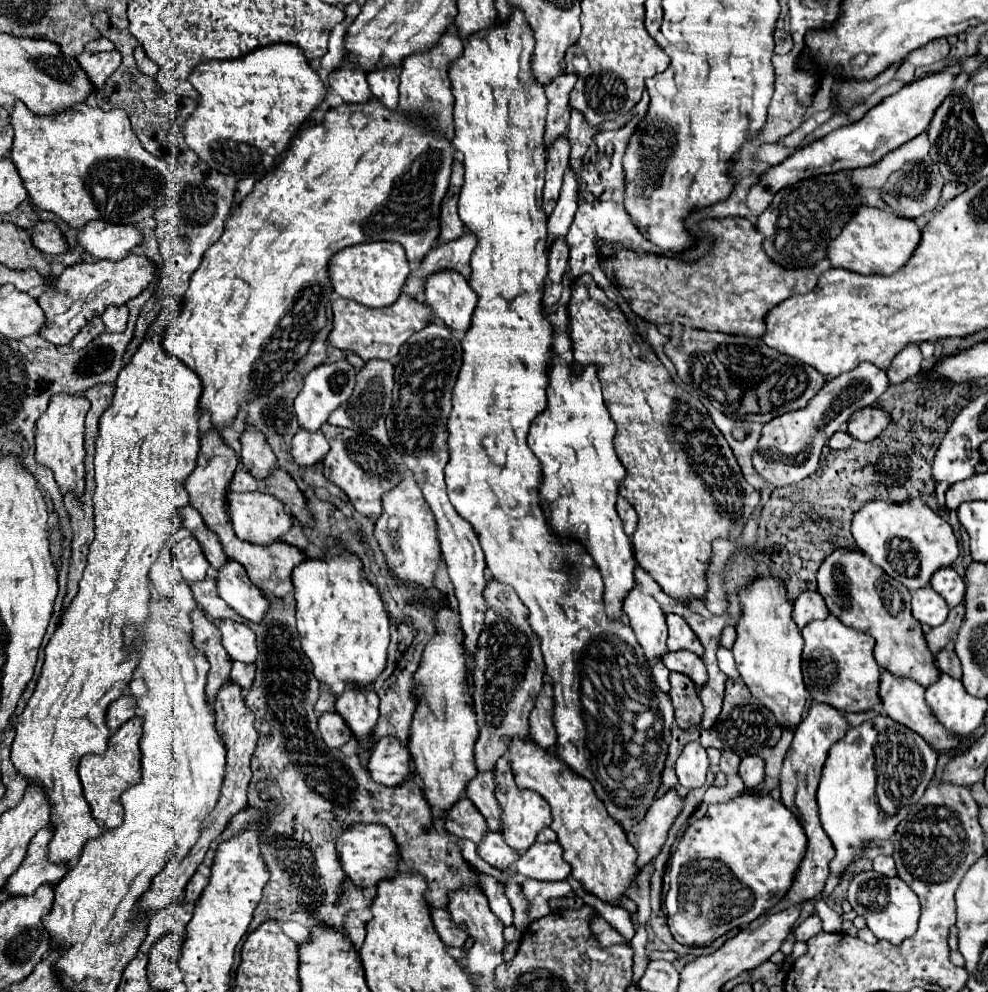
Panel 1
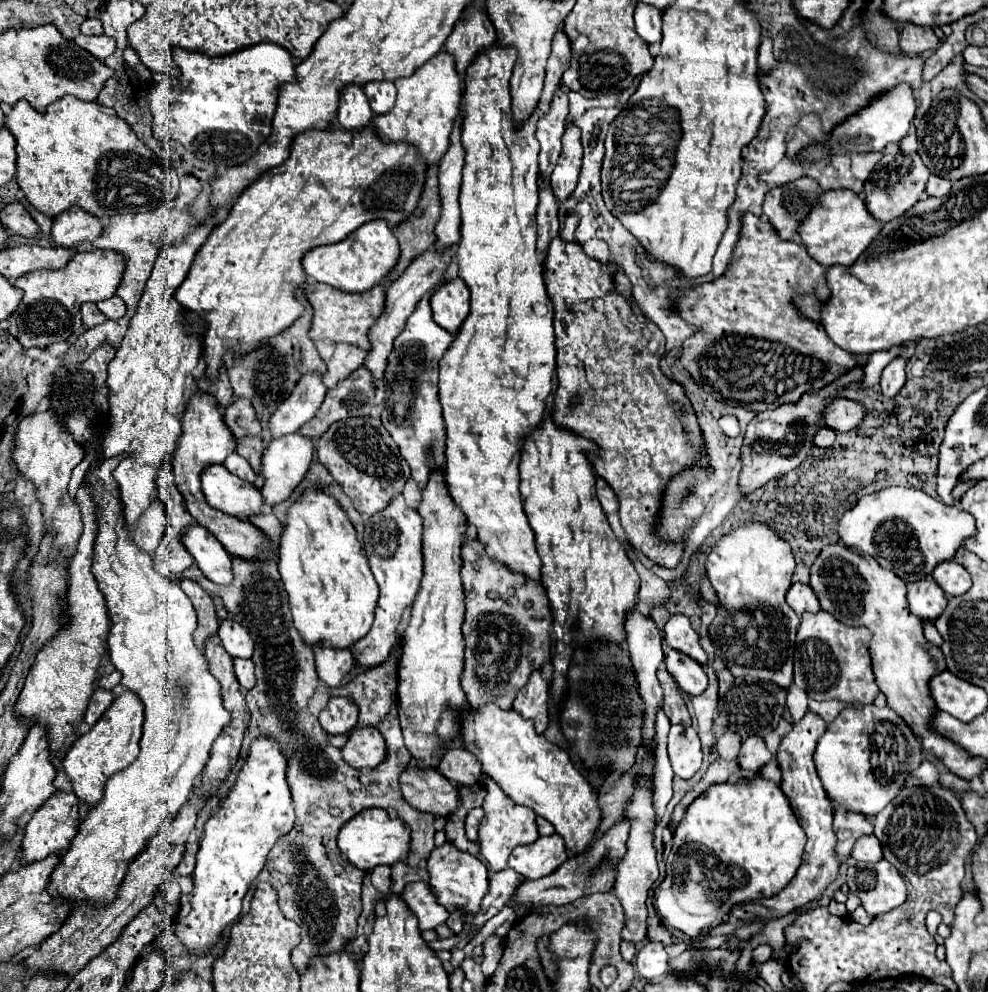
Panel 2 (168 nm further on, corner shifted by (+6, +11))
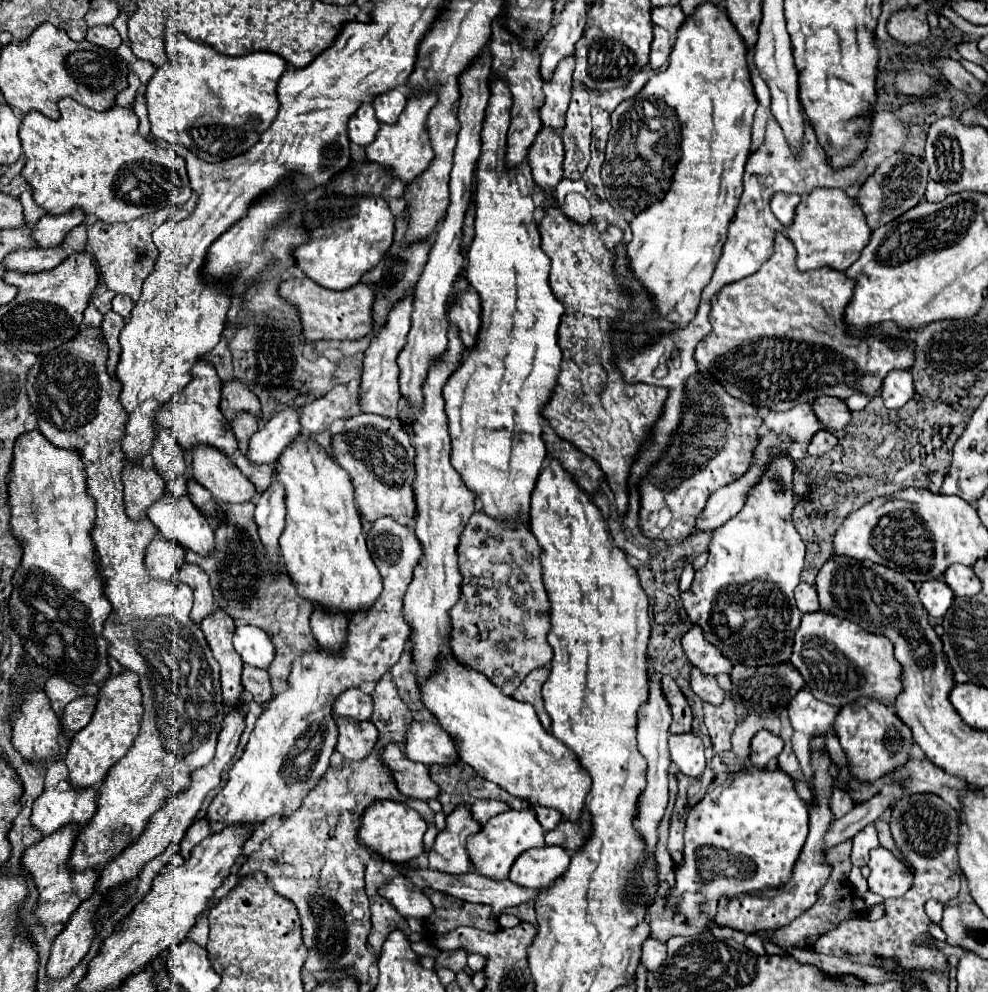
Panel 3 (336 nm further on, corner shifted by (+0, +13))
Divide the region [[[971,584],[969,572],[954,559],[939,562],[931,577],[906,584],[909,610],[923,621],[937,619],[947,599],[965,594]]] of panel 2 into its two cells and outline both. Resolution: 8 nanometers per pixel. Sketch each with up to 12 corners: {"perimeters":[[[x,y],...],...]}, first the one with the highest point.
{"perimeters":[[[954,559],[939,562],[931,578],[947,599],[965,594],[969,572]],[[931,577],[907,583],[909,610],[923,621],[941,616],[944,590]]]}

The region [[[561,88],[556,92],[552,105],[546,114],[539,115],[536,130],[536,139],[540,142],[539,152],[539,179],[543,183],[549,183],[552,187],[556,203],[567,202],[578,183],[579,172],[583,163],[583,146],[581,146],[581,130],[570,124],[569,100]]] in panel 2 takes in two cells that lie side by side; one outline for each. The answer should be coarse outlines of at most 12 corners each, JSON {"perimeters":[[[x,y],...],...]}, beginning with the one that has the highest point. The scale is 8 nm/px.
{"perimeters":[[[561,88],[539,115],[539,179],[549,183],[570,124]],[[568,124],[549,181],[558,205],[574,193],[583,163],[581,130]]]}

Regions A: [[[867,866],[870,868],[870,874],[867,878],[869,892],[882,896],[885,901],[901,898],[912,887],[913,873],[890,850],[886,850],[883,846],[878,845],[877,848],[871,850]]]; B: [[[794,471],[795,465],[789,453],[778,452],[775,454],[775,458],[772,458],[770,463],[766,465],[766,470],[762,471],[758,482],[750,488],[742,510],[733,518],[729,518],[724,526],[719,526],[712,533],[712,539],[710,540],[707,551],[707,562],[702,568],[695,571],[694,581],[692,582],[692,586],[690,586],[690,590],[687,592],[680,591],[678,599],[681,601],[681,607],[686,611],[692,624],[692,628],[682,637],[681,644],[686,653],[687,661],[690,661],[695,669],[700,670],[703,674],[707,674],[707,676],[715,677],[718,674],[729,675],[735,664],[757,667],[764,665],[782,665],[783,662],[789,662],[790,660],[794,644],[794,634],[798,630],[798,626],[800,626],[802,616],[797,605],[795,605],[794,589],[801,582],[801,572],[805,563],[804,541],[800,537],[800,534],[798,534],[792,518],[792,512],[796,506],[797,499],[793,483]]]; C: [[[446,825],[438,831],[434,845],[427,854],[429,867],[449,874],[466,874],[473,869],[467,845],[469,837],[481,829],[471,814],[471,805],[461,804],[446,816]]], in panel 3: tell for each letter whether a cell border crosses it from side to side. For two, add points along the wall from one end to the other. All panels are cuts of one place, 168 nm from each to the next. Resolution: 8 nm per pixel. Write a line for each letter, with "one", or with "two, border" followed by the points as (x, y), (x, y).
A: one
B: two, border (692, 625), (696, 625), (711, 644), (735, 663)
C: one

